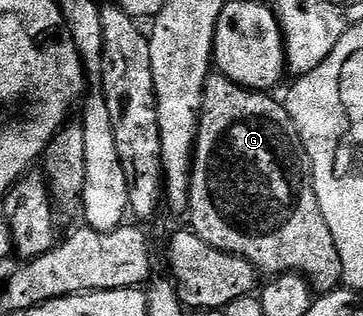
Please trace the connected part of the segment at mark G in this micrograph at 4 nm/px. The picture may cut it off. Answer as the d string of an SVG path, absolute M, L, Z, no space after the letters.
M219 73L209 74L204 86L204 103L200 107L200 131L196 134L196 149L192 160L192 180L188 190L188 210L186 218L189 219L190 229L206 245L214 245L214 249L222 249L226 253L234 253L256 266L257 272L266 276L275 277L284 274L303 275L317 292L327 293L335 291L341 286L344 274L342 273L342 257L338 257L338 245L334 245L334 233L330 233L330 225L326 225L326 217L322 217L322 209L318 205L318 197L314 193L312 180L312 162L308 159L308 150L300 136L300 130L290 117L287 106L280 103L268 93L250 91L247 87L239 87L232 79Z

